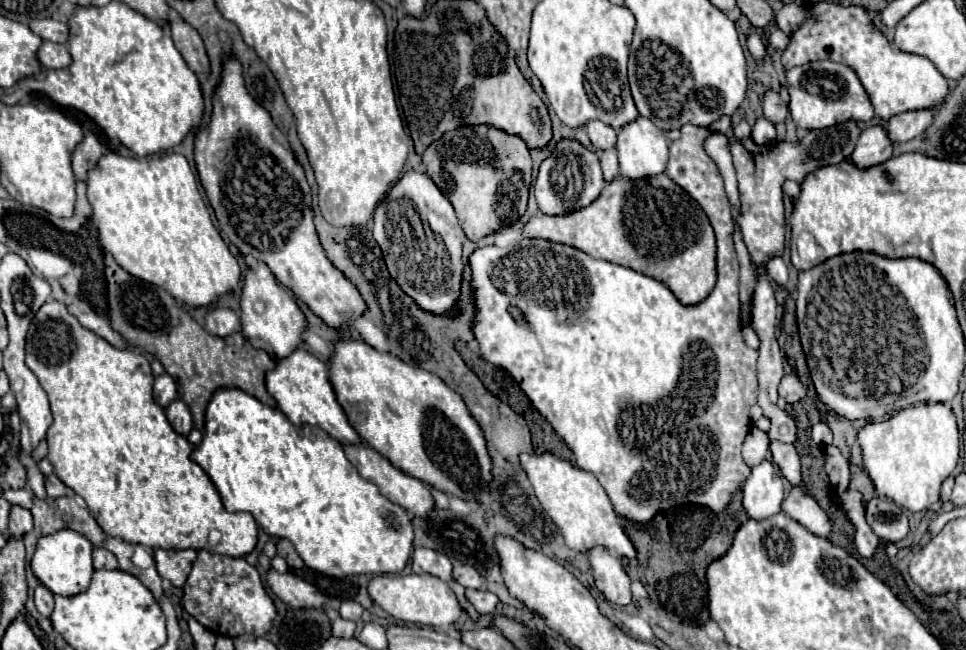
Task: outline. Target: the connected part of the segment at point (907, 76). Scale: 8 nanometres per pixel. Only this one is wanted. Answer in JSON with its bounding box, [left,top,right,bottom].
[782,2,948,122]

